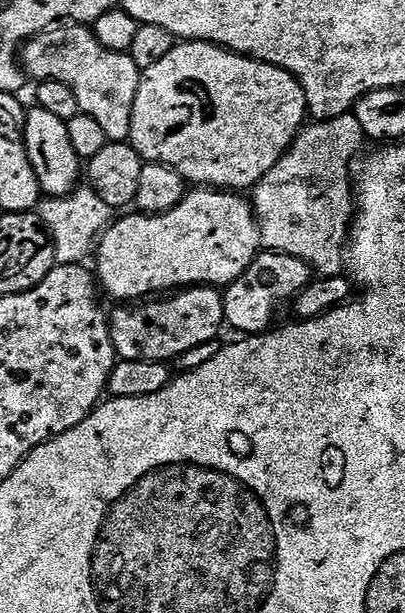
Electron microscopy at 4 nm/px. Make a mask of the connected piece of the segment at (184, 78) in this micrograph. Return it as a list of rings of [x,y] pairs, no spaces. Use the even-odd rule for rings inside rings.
[[[179,41],[163,60],[157,61],[157,65],[152,65],[150,69],[145,69],[140,74],[137,97],[133,101],[129,142],[140,159],[148,163],[160,163],[171,167],[179,176],[187,180],[188,184],[202,185],[207,189],[226,189],[231,193],[243,193],[246,192],[246,187],[247,190],[254,188],[255,184],[261,181],[261,177],[265,177],[265,173],[269,173],[269,169],[273,169],[273,165],[277,165],[277,161],[281,161],[287,148],[298,139],[299,132],[305,126],[303,118],[308,118],[308,115],[307,98],[303,87],[299,84],[298,79],[285,69],[263,63],[260,59],[249,59],[245,55],[236,55],[234,51],[228,51],[227,48],[213,43]]]

